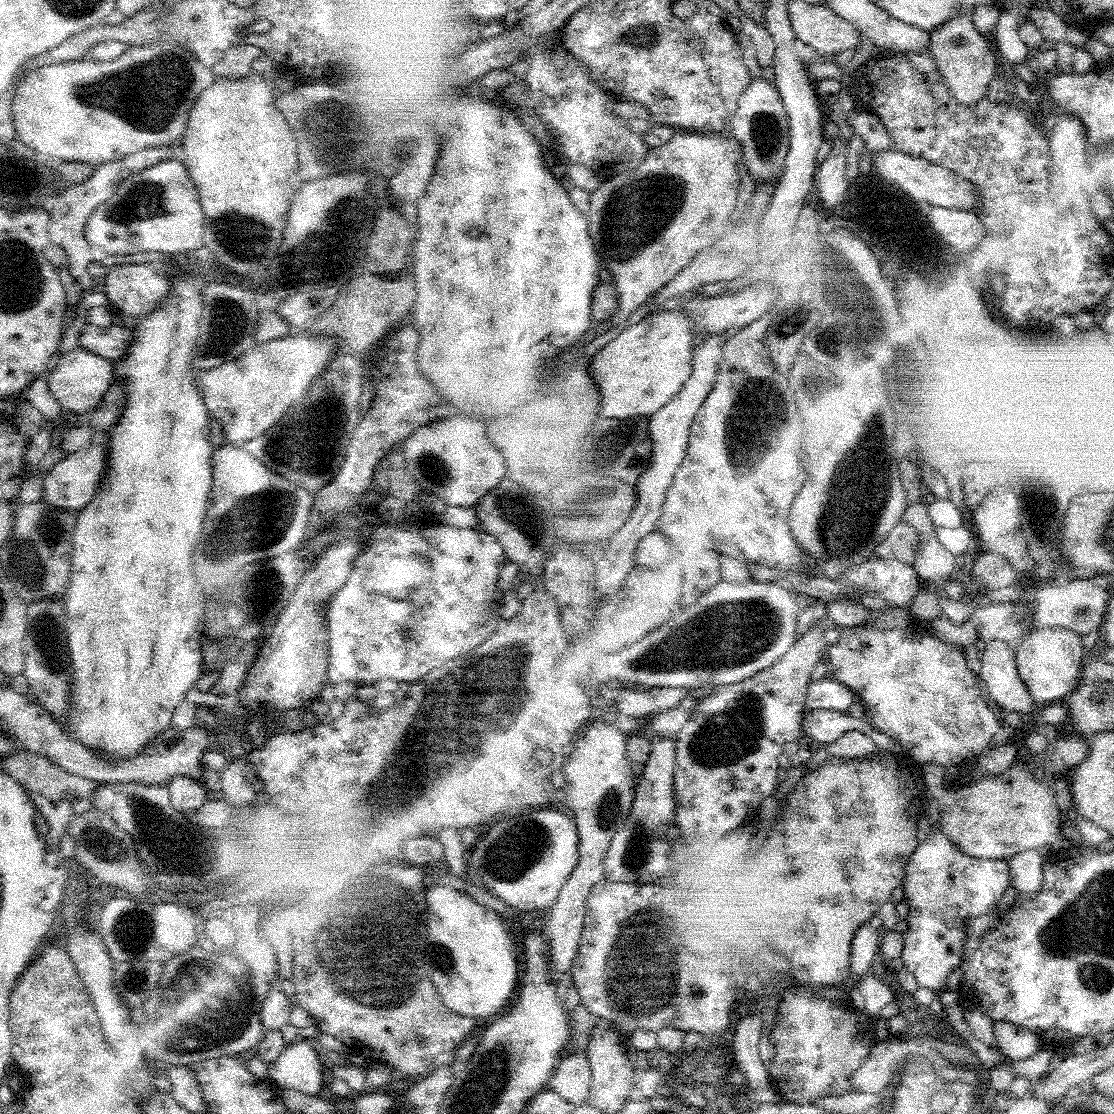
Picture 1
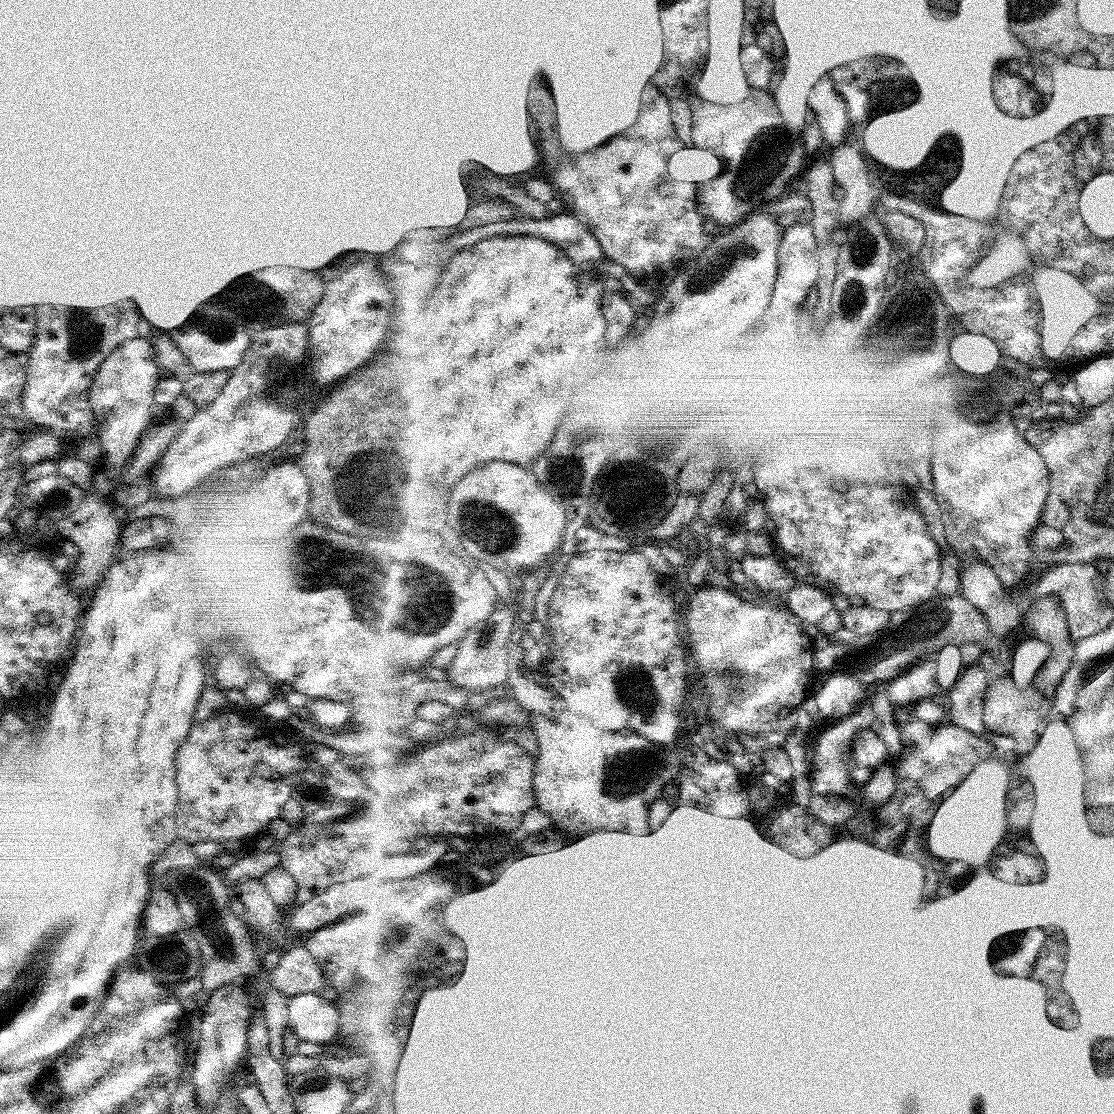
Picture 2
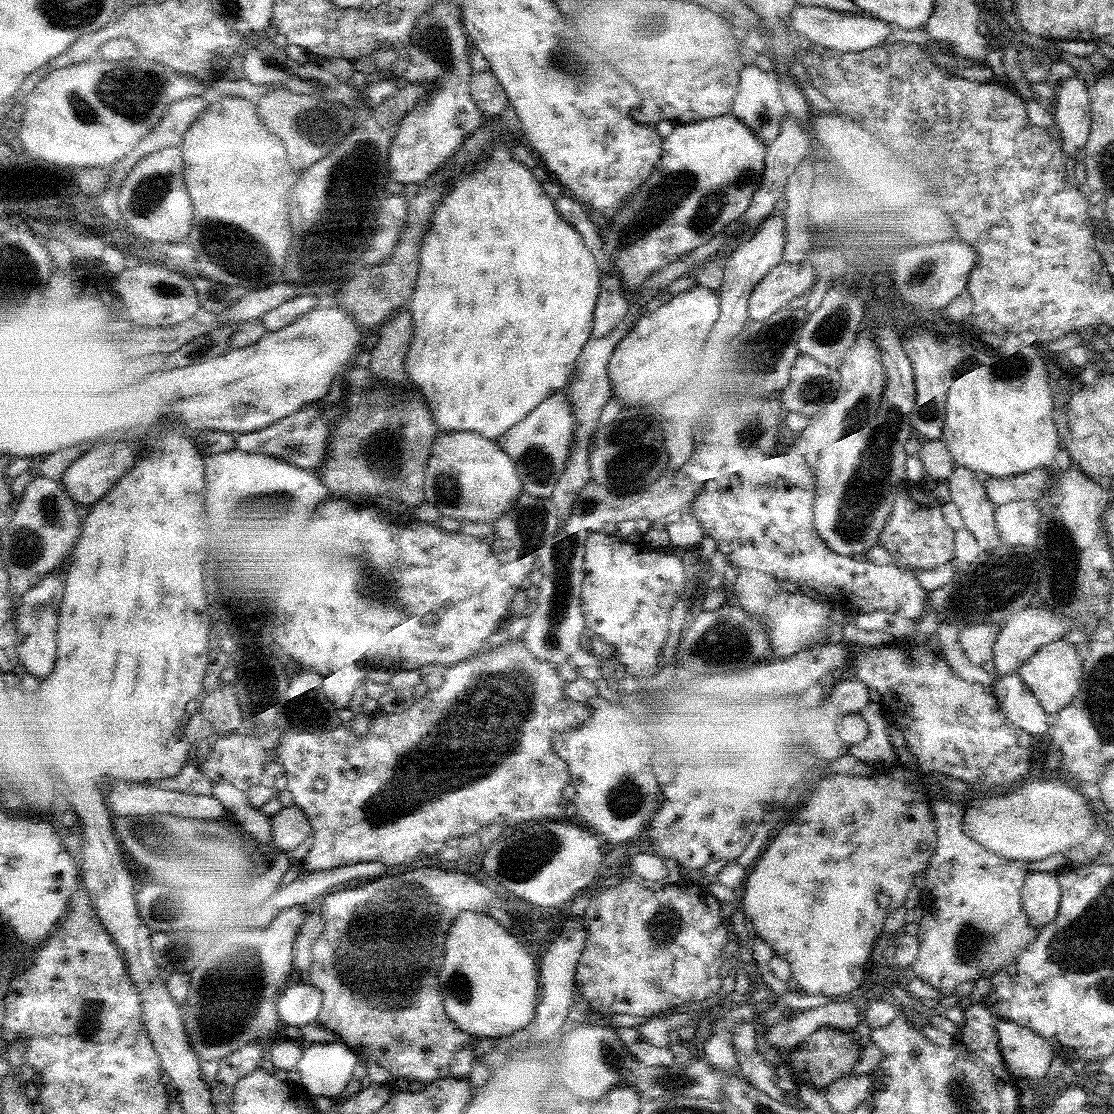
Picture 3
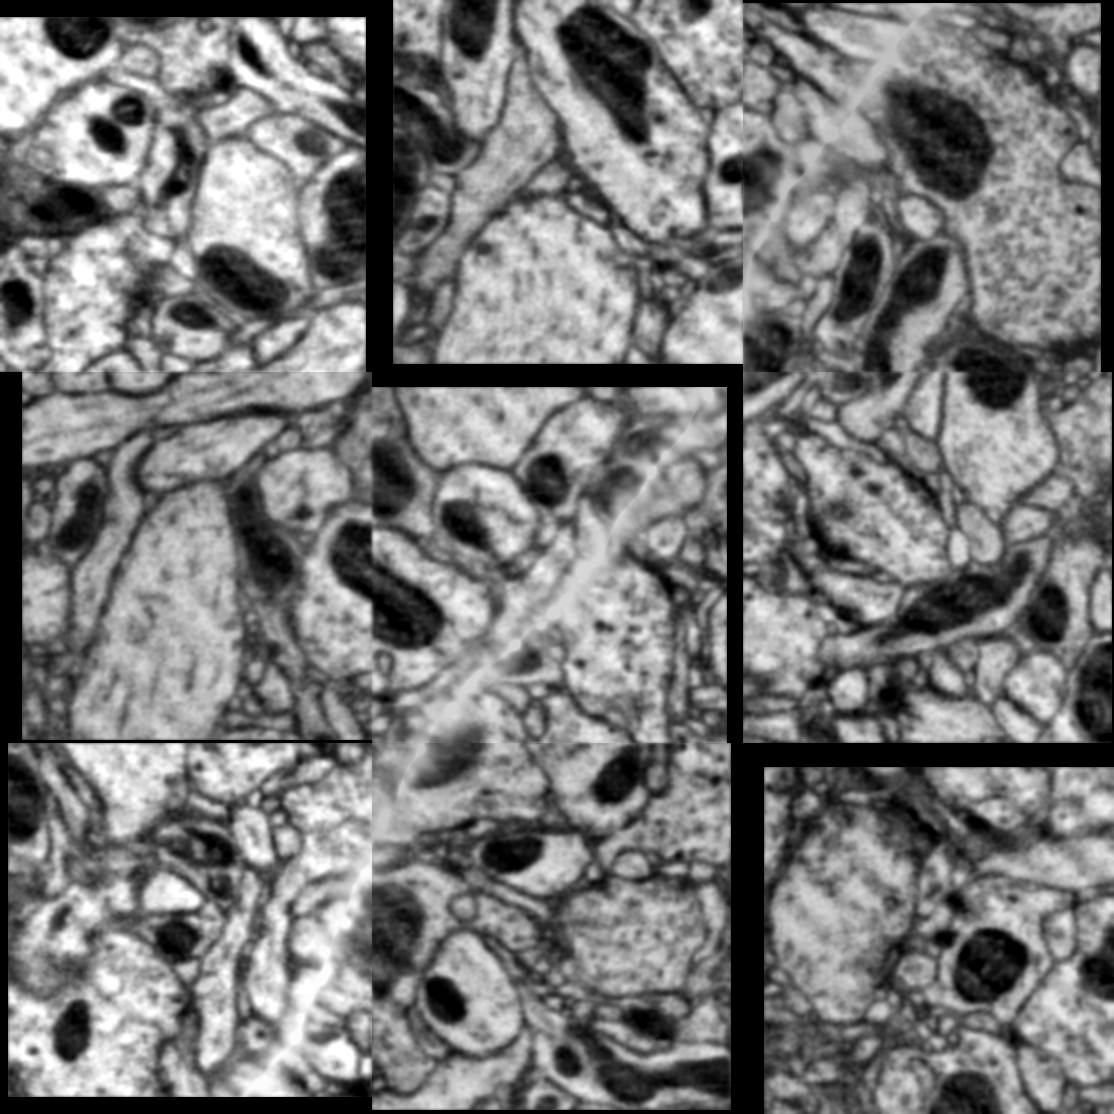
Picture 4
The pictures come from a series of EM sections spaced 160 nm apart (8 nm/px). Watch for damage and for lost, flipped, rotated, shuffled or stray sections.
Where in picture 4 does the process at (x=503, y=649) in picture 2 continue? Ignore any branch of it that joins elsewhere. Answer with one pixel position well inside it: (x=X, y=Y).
(x=518, y=595)

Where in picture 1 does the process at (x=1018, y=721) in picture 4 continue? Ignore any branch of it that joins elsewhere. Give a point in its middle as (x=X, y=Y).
(x=999, y=671)

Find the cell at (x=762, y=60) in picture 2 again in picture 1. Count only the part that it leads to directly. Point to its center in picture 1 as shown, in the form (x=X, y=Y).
(x=761, y=123)

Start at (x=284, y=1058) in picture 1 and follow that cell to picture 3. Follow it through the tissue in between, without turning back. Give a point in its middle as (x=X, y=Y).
(x=326, y=1069)

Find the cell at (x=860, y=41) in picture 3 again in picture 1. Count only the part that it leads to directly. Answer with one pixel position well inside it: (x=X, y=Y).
(x=817, y=26)

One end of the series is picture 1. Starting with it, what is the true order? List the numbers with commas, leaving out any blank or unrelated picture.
1, 3, 4, 2

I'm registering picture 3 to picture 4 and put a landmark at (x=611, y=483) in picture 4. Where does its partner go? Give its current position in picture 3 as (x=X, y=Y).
(x=613, y=466)

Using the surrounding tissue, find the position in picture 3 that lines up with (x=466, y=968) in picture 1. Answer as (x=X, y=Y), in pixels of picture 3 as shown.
(x=473, y=969)

